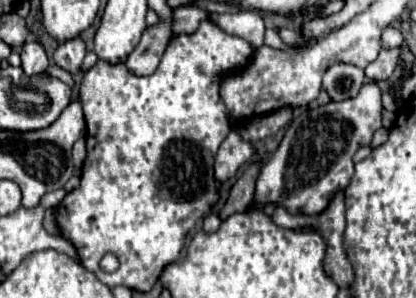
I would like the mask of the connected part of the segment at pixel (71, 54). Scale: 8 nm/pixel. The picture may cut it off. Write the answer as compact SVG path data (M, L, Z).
M73 38L73 40L61 42L61 44L57 46L57 50L55 50L55 54L53 54L53 62L55 62L59 68L75 74L75 72L79 72L85 54L87 54L85 42L83 42L81 38Z

